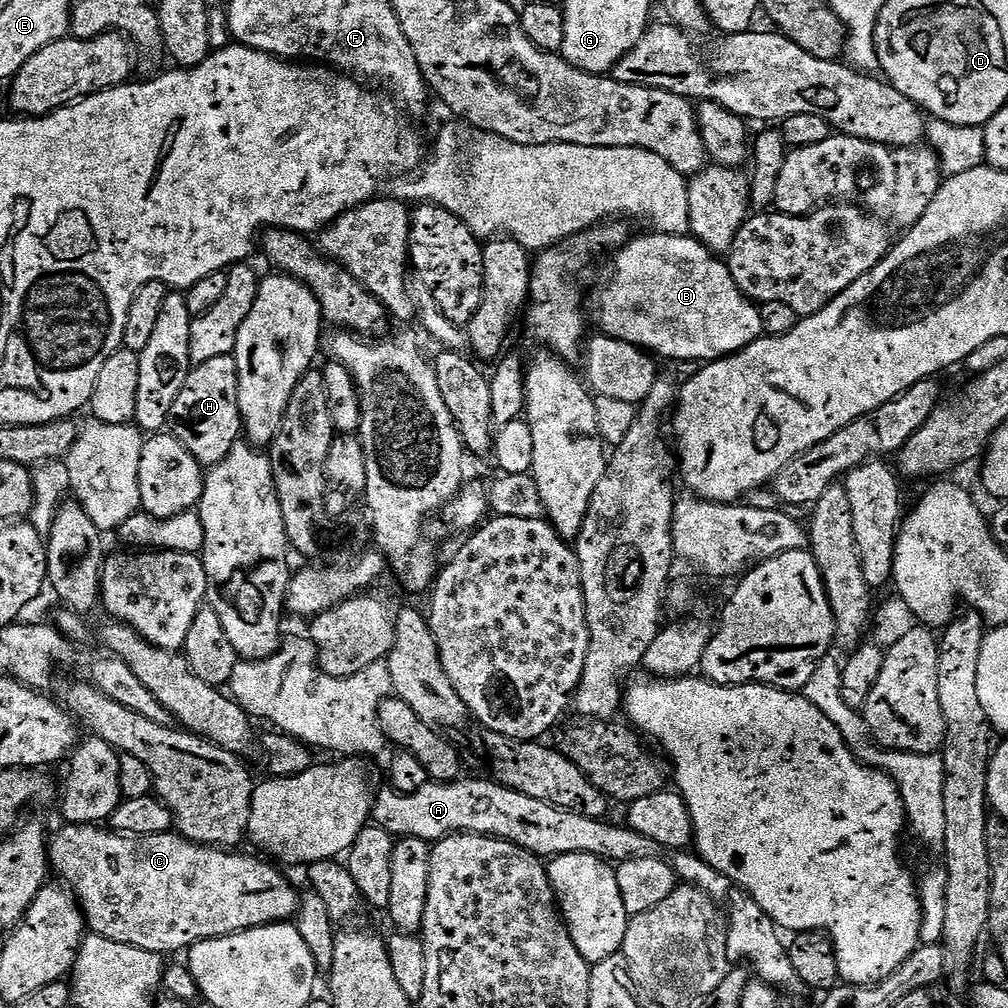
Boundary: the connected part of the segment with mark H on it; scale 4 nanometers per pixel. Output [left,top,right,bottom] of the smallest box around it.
[171,355,242,466]

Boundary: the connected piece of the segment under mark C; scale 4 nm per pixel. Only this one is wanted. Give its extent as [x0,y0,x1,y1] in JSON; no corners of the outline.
[50,826,300,952]

